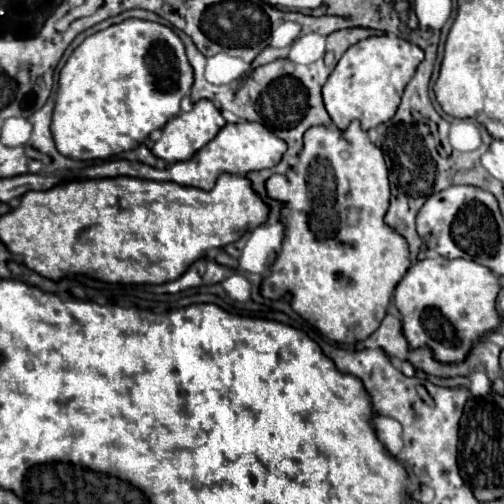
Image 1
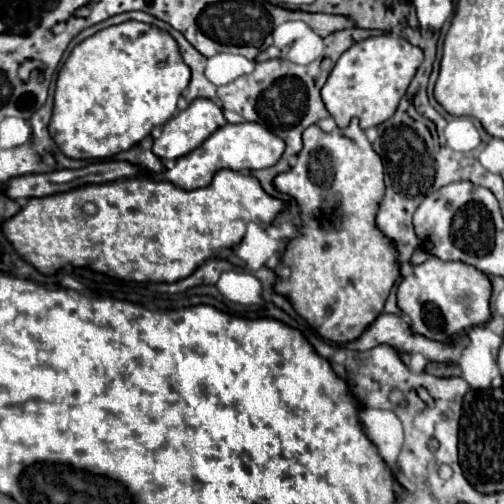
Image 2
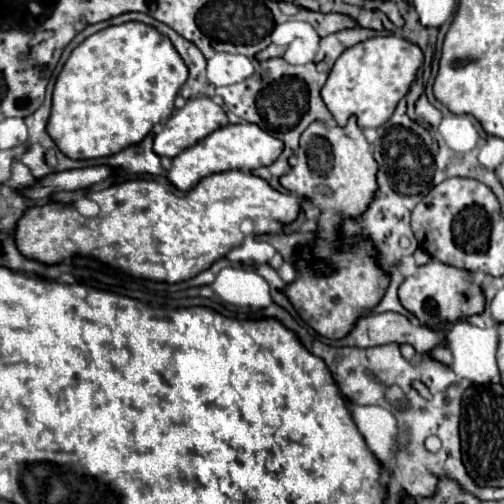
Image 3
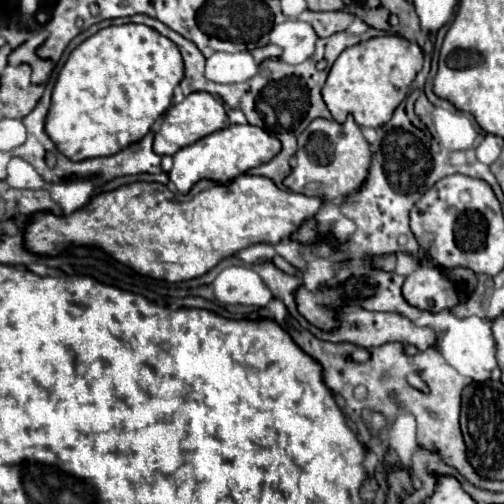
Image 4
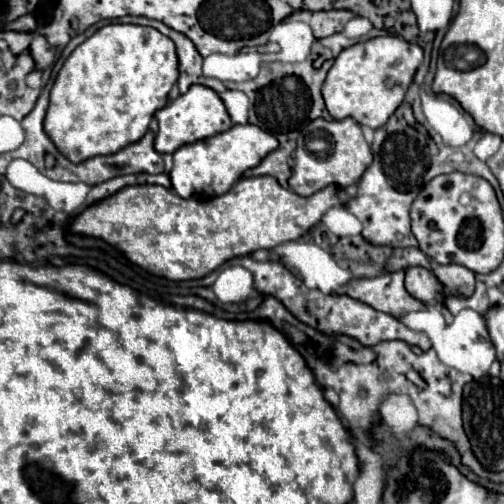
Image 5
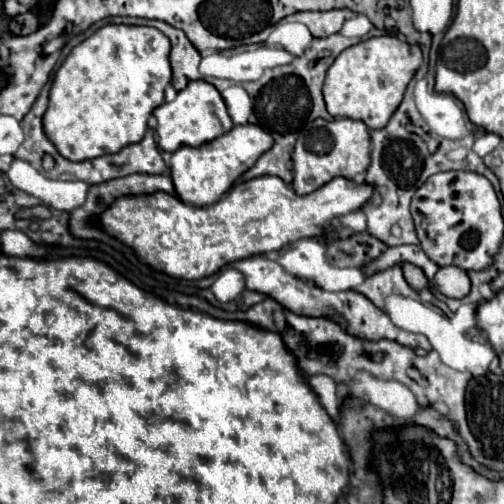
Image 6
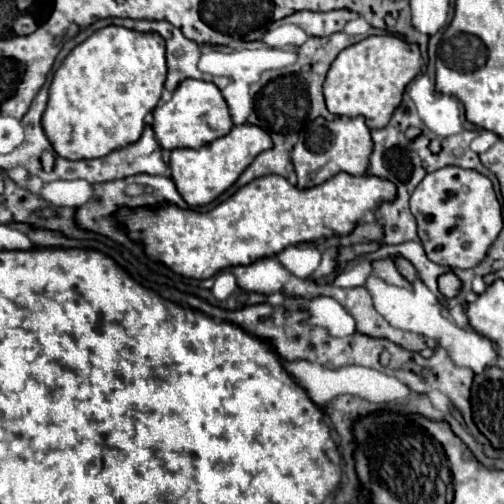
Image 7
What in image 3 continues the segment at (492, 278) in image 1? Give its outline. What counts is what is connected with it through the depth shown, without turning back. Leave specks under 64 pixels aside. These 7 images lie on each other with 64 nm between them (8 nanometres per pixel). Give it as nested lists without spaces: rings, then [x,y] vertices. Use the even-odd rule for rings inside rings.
[[[430,260],[424,266],[418,266],[414,276],[408,276],[400,290],[398,298],[402,306],[418,318],[420,324],[432,328],[432,330],[446,330],[450,324],[458,320],[466,320],[468,316],[482,314],[486,306],[486,296],[480,284],[474,282],[472,274],[468,270],[448,266],[438,260]]]

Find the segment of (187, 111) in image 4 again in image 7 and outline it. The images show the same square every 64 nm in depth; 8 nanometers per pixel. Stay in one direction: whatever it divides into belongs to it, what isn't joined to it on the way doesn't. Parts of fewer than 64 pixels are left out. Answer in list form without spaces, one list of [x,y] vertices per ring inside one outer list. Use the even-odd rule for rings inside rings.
[[[184,80],[176,90],[170,102],[154,110],[154,134],[164,150],[176,148],[202,148],[212,140],[228,134],[232,130],[232,118],[228,114],[228,104],[222,98],[222,92],[204,80]]]

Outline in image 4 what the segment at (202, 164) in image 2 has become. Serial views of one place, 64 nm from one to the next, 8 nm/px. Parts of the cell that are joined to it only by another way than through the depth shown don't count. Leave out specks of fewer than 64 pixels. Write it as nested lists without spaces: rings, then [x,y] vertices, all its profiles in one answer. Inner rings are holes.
[[[252,124],[228,126],[228,128],[222,128],[214,134],[198,140],[196,144],[186,146],[180,152],[176,152],[174,166],[168,172],[168,176],[170,176],[170,182],[174,184],[174,188],[184,194],[184,192],[190,192],[190,188],[202,178],[210,178],[210,180],[226,184],[234,176],[270,162],[280,150],[282,150],[280,140],[276,136],[270,136],[268,132],[264,132],[258,126],[252,126]]]

